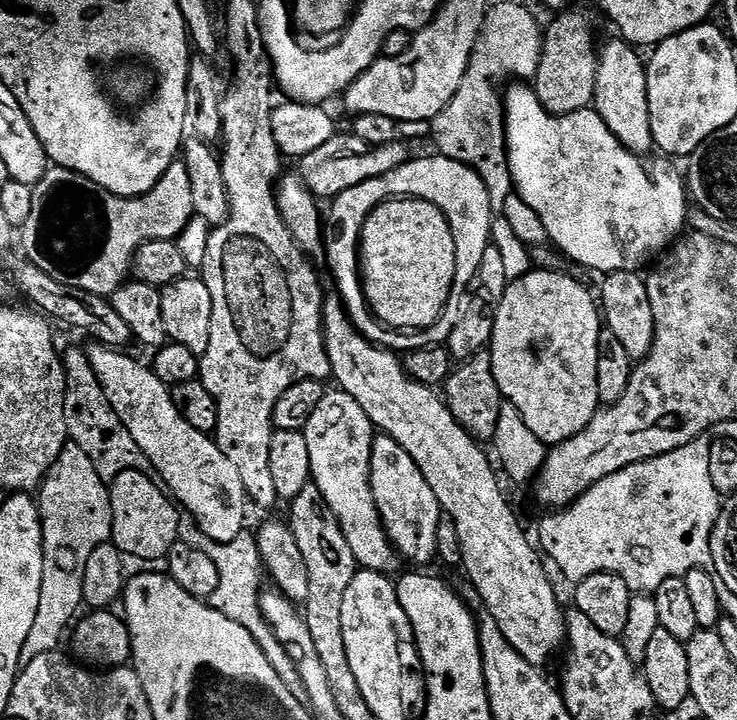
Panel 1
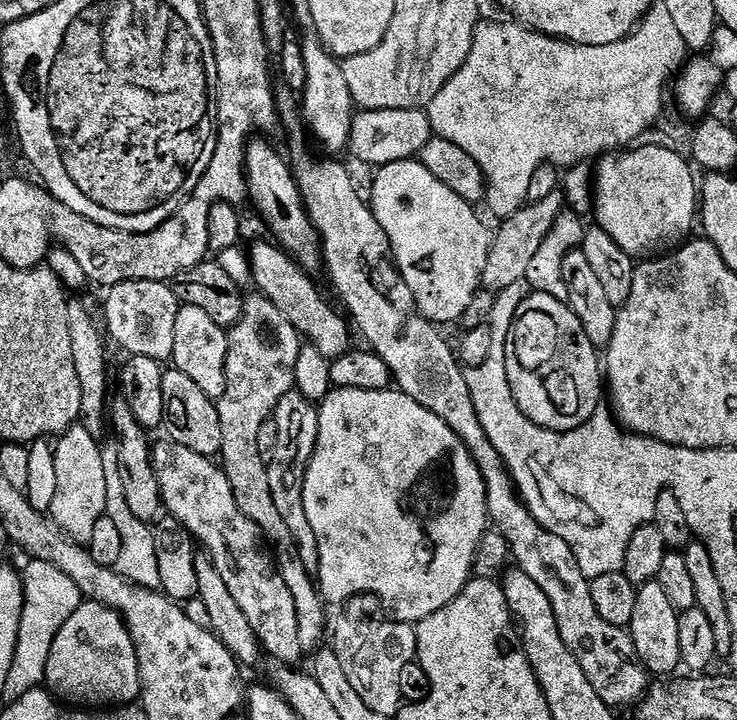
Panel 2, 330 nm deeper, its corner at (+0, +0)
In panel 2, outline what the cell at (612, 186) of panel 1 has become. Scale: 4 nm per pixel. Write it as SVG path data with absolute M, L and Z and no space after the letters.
M632 148L619 154L608 154L594 168L594 215L595 223L626 254L633 258L648 258L653 253L675 249L689 239L688 231L698 220L698 180L692 177L693 165L679 156L679 151L670 148Z

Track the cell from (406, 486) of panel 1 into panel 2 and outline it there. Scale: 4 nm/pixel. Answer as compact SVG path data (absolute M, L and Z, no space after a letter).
M332 388L325 400L319 401L320 417L318 418L318 442L314 446L314 454L308 459L308 469L304 479L302 498L306 506L306 522L310 522L310 530L314 530L314 538L318 542L318 558L320 559L320 571L318 573L318 587L325 605L343 605L353 596L374 596L380 601L385 613L391 619L399 620L402 624L413 626L420 621L430 618L442 606L454 602L458 594L468 585L472 576L472 563L474 554L478 550L478 542L489 531L488 519L488 491L474 462L472 452L438 418L438 414L430 414L426 406L414 402L399 390L346 390L345 388Z

